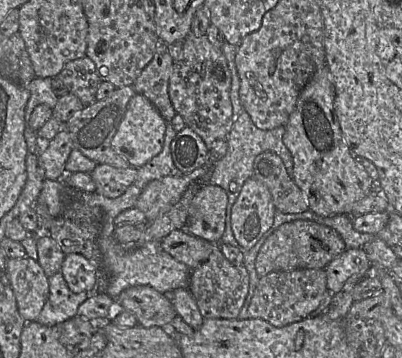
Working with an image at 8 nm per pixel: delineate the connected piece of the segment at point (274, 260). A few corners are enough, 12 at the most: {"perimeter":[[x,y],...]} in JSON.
{"perimeter":[[312,220],[280,225],[256,257],[260,277],[325,268],[346,249]]}

